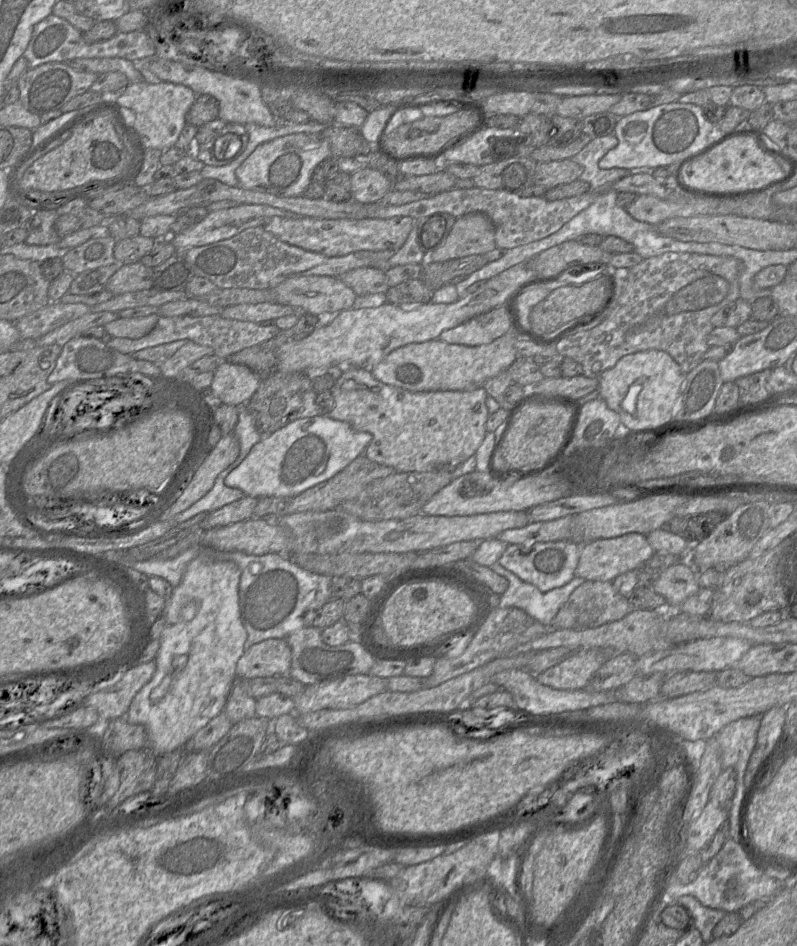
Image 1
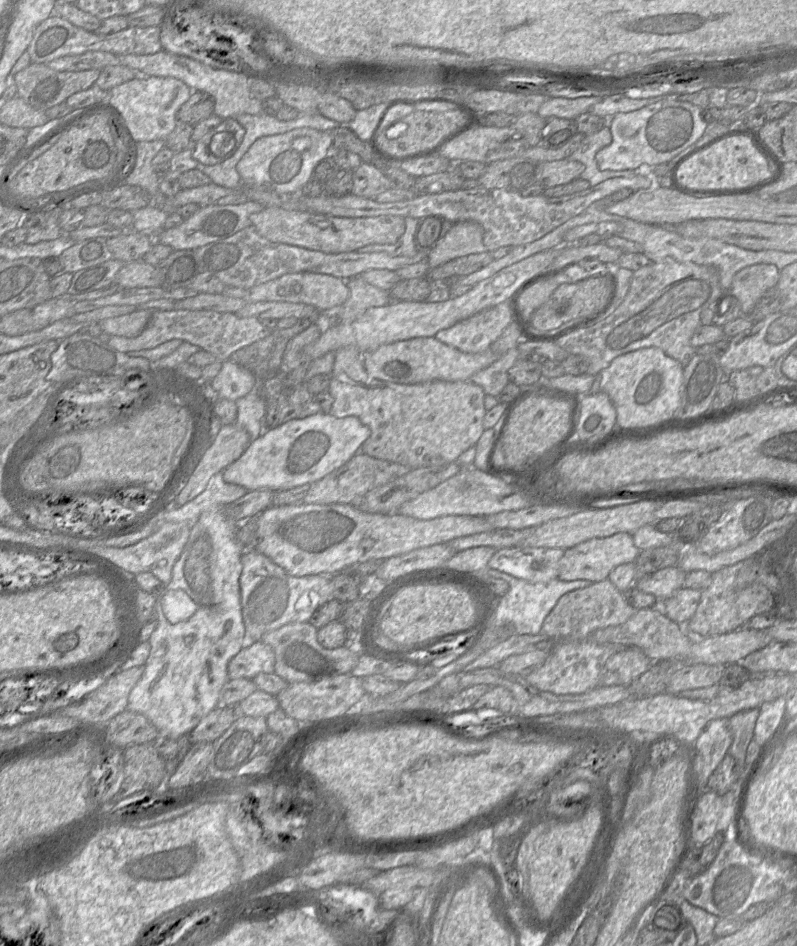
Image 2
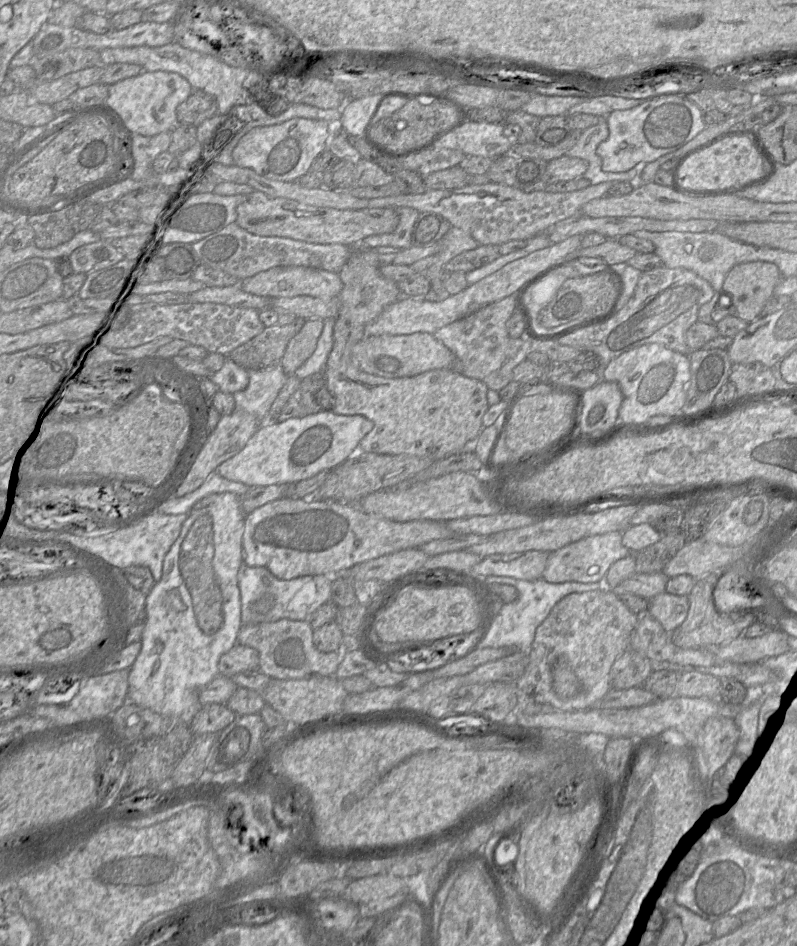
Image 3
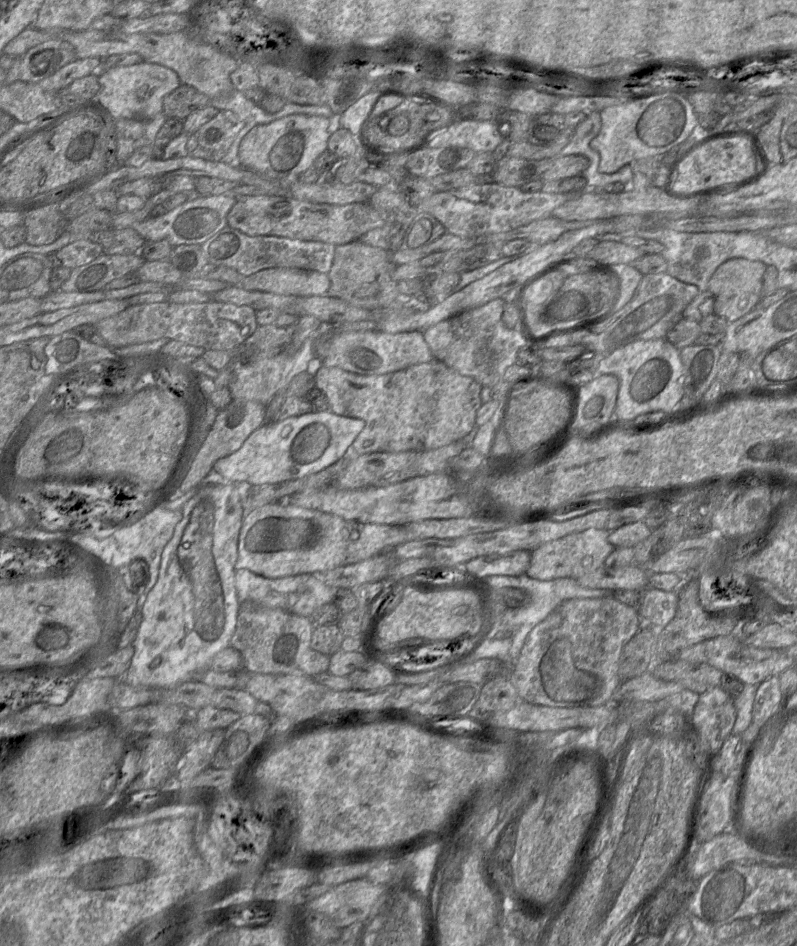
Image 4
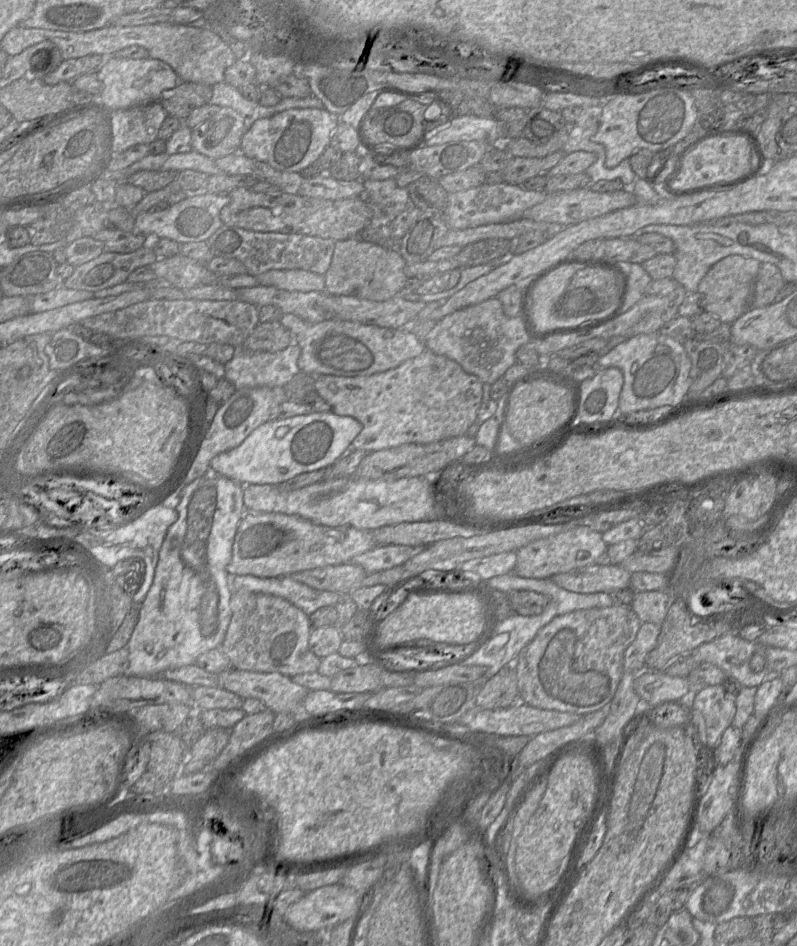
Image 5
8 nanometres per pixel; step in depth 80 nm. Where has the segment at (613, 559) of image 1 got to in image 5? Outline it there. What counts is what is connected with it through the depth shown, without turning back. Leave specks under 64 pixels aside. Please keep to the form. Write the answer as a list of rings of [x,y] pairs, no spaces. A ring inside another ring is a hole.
[[[588,525],[577,526],[556,535],[534,540],[516,551],[517,561],[513,573],[524,578],[548,579],[587,565],[605,561],[608,545],[602,539],[602,533]]]

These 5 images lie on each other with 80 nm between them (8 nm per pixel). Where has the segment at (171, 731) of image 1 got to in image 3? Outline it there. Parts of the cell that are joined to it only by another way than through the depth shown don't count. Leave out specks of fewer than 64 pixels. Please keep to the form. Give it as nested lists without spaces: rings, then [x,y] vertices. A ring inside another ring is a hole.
[[[229,492],[203,498],[187,513],[179,537],[164,557],[162,577],[146,597],[147,623],[141,651],[129,669],[128,701],[188,725],[201,710],[199,689],[219,675],[218,661],[237,644],[242,626],[237,574],[243,562],[245,516],[240,498]]]

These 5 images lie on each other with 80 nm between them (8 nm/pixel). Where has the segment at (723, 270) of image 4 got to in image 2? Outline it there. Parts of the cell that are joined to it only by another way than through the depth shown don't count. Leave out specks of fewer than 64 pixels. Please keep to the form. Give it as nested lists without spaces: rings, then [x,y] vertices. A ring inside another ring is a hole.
[[[754,264],[739,270],[733,277],[730,293],[735,296],[741,306],[743,315],[750,315],[757,302],[764,296],[765,291],[777,285],[781,271],[774,264]]]

